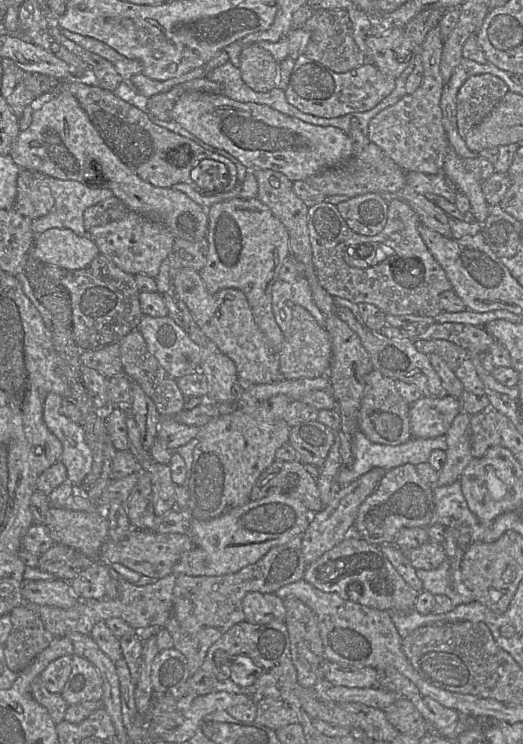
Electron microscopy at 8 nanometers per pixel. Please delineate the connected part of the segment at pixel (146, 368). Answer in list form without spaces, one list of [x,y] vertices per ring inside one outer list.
[[[139,329],[129,332],[119,343],[123,373],[131,381],[141,386],[145,394],[154,402],[159,414],[162,417],[175,417],[183,411],[184,395],[178,388],[176,380],[165,371],[158,360],[149,352]]]

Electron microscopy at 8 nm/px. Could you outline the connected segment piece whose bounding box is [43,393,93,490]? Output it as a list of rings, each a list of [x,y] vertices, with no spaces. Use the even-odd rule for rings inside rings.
[[[50,393],[46,396],[43,405],[43,420],[48,429],[61,441],[63,452],[60,461],[67,469],[67,481],[78,490],[83,479],[92,471],[93,452],[87,443],[83,426],[71,421],[61,413],[62,400],[62,396],[55,393]]]

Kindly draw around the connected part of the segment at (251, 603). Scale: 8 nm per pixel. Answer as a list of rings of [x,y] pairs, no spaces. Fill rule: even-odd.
[[[249,592],[242,601],[245,620],[252,624],[284,621],[286,609],[284,600],[275,593]]]

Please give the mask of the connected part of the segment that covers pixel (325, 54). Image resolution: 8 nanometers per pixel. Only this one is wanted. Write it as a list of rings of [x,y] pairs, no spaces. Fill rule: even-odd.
[[[320,9],[302,27],[310,32],[310,40],[304,55],[337,73],[345,73],[362,66],[368,59],[357,46],[353,37],[353,25],[345,9]]]

